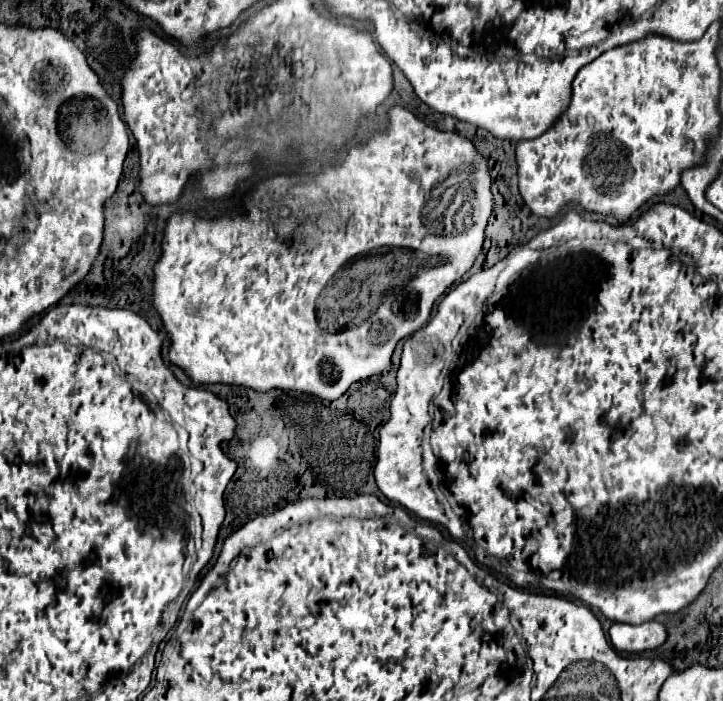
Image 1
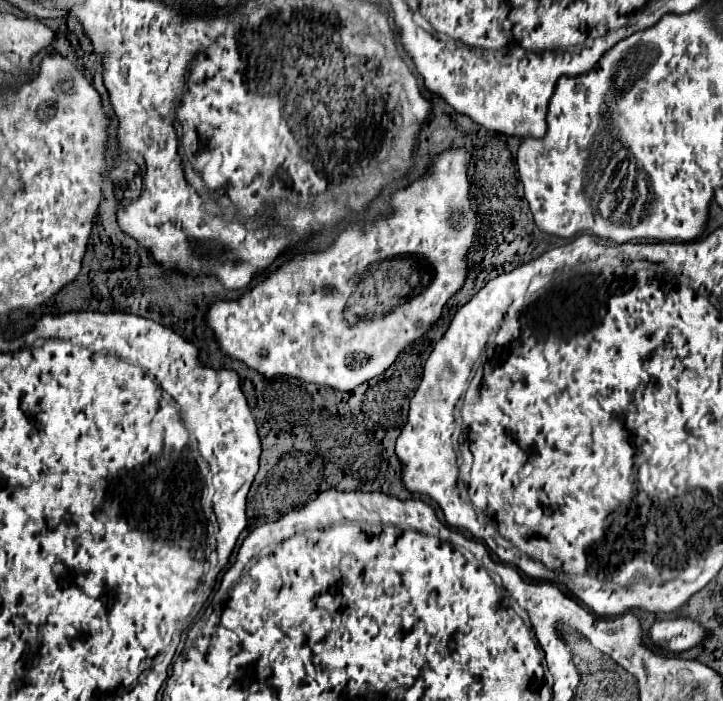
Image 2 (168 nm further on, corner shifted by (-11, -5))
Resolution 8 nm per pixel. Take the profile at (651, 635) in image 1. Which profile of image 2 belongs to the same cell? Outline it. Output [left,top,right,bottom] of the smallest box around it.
[649,619,705,653]

